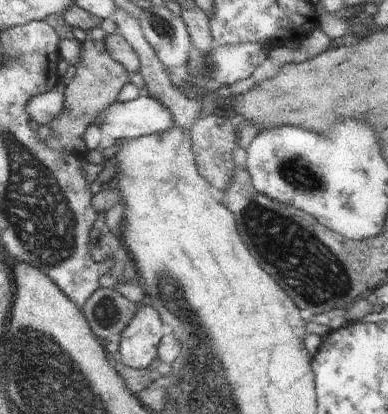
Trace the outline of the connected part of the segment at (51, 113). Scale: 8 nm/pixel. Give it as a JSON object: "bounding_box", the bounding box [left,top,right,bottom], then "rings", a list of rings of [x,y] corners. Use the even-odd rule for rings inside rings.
{"bounding_box":[27,83,65,125],"rings":[[[61,83],[54,90],[31,98],[27,104],[29,118],[40,125],[49,125],[56,117],[59,117],[64,106],[64,88],[65,84]]]}

